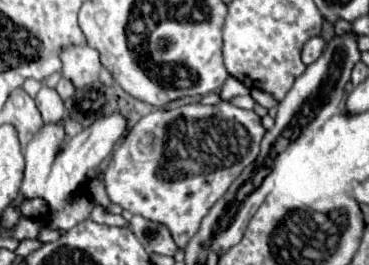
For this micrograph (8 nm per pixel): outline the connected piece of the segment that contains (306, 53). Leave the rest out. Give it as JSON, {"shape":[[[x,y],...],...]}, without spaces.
{"shape":[[[313,36],[309,38],[305,44],[303,44],[303,50],[301,50],[301,60],[303,64],[311,64],[313,60],[317,60],[317,56],[321,56],[325,48],[325,42],[321,36]]]}

